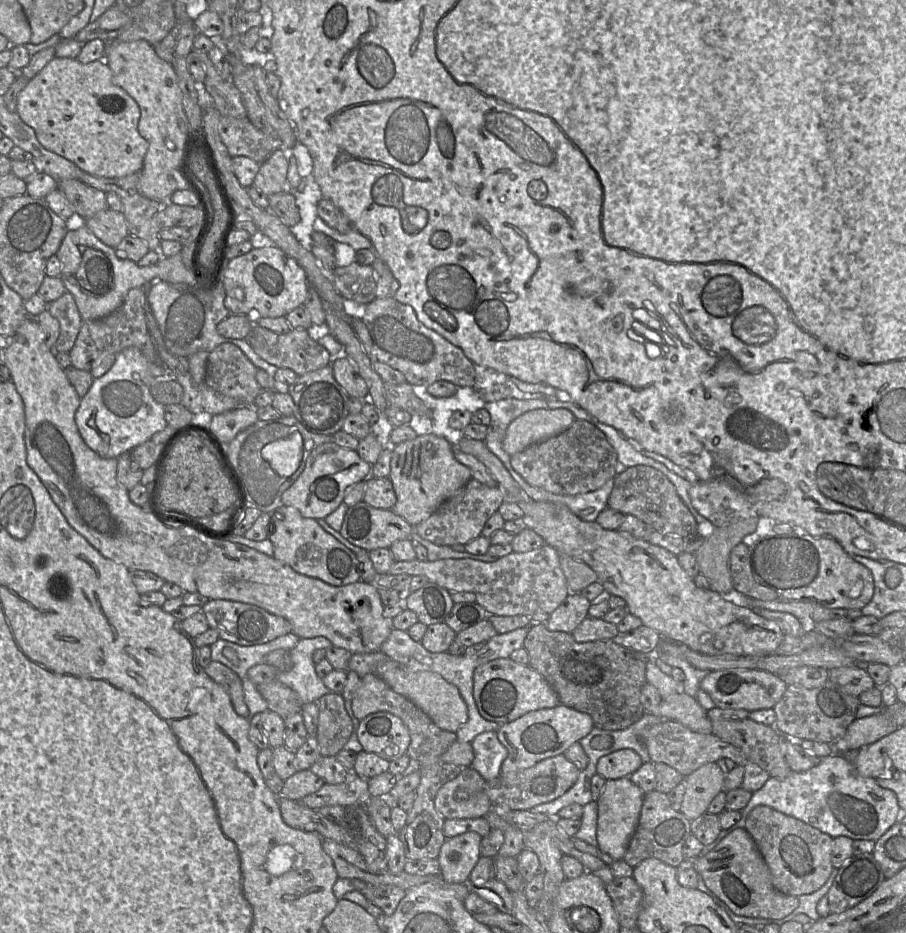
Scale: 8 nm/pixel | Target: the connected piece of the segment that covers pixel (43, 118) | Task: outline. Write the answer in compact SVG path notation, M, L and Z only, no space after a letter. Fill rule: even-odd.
M54 56L54 58L32 78L19 93L16 113L21 120L33 128L38 141L44 148L73 162L77 167L90 175L104 178L118 178L139 172L143 167L144 158L148 149L148 142L138 131L140 108L137 102L125 90L113 83L112 78L113 73L105 60L81 63L76 58L59 58Z

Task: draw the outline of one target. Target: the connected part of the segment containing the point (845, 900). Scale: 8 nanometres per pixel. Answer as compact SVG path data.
M872 853L853 854L837 869L826 896L831 914L841 913L871 896L886 879Z

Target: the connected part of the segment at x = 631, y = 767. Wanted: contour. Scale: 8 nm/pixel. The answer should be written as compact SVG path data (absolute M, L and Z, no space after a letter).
M619 749L601 757L596 770L606 780L629 777L643 764L641 757L632 749Z

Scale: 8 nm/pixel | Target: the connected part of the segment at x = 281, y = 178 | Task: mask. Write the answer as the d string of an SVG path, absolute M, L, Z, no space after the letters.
M277 149L260 164L253 185L266 196L279 193L287 180L291 149Z

